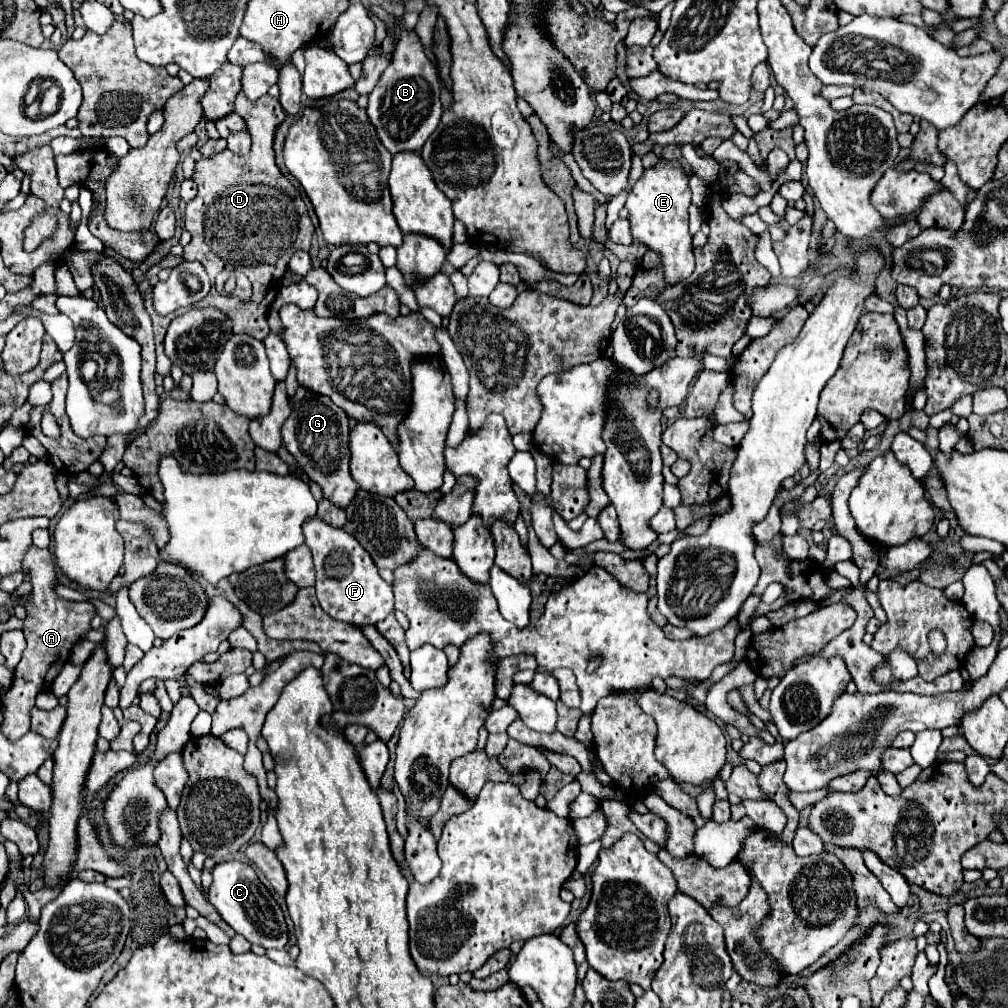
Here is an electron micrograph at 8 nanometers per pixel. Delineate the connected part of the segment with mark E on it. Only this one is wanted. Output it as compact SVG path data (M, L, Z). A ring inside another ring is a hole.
M659 161L655 167L645 169L643 177L635 183L633 191L627 197L625 207L629 209L631 235L637 243L659 253L665 283L677 285L685 281L695 269L691 233L689 233L689 213L691 191L687 185L687 175L677 161Z

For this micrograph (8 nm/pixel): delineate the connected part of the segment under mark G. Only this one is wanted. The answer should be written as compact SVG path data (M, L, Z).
M303 385L297 387L295 395L289 397L291 415L285 421L281 435L285 449L297 459L301 469L321 485L323 495L339 507L347 507L355 497L359 485L353 481L349 473L349 419L343 409L333 405L333 401L325 395L313 393Z

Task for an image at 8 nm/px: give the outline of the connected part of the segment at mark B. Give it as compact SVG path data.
M403 17L397 19L401 39L397 43L391 65L383 71L377 87L369 93L367 113L377 129L381 143L391 151L419 151L429 135L437 129L443 105L441 105L441 83L433 61L425 55L425 47L415 31L407 31Z

